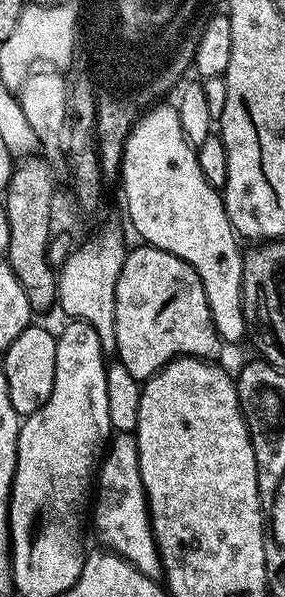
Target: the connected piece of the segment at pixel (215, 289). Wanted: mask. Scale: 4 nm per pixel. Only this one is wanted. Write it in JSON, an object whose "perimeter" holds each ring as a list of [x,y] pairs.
{"perimeter":[[[151,108],[141,113],[125,140],[121,183],[123,198],[127,201],[127,218],[146,245],[156,246],[191,265],[201,280],[201,288],[205,288],[205,300],[209,300],[209,312],[213,316],[215,331],[224,343],[239,342],[249,330],[243,311],[245,254],[242,249],[239,251],[240,239],[231,227],[222,193],[213,189],[209,180],[205,180],[205,172],[201,172],[197,164],[196,147],[188,142],[185,132],[181,132],[178,109],[157,109]]]}

